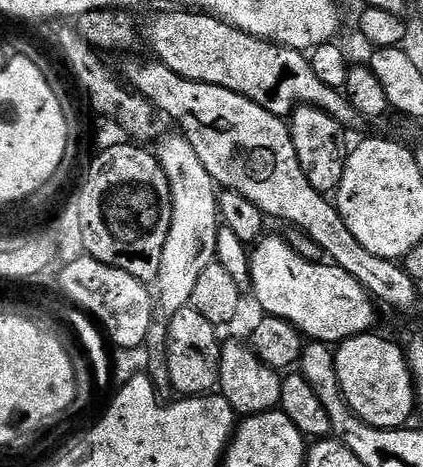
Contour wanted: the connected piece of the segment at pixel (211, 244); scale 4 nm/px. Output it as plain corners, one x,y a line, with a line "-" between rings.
172,130
168,136
160,135
157,140
157,155
169,178
171,191
171,225
169,238
161,250
161,270
155,296
158,307
170,317
177,310
188,307
193,289
197,287
197,278
205,266
216,263
219,218
219,198
215,179
201,166
201,158
193,151
193,146
183,137
182,132

